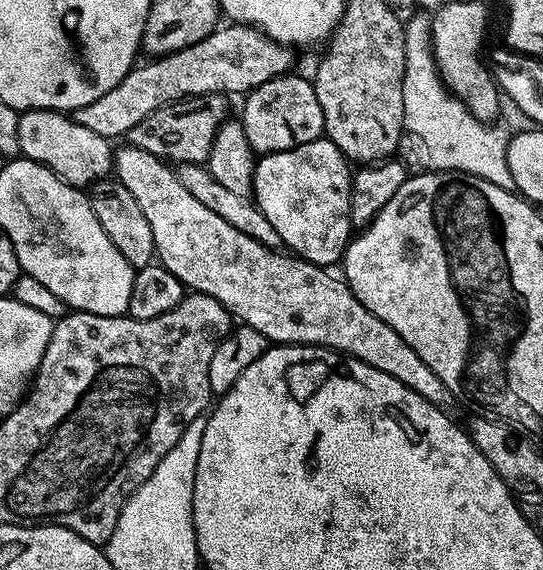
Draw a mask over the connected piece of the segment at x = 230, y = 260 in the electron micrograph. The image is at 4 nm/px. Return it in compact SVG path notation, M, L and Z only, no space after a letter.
M127 144L121 146L121 150L119 147L114 154L115 181L122 183L126 188L130 188L130 193L133 194L134 200L138 200L138 205L142 208L143 214L146 215L146 221L150 223L150 232L154 232L156 258L159 265L166 267L170 272L174 272L174 276L178 276L178 280L185 288L198 294L214 296L214 300L218 300L232 313L233 319L239 320L243 325L254 328L258 332L262 332L262 336L268 339L269 343L291 344L294 346L324 346L327 350L335 350L337 354L346 354L349 358L362 360L366 364L370 364L370 368L378 368L378 372L386 372L386 376L394 376L394 380L398 380L406 388L418 392L418 396L422 396L430 404L448 408L452 398L454 398L453 391L448 390L446 384L442 384L442 380L438 380L438 376L434 376L434 372L426 364L426 360L422 360L422 356L418 356L418 352L414 352L414 348L410 348L410 344L406 344L406 340L402 340L402 336L398 336L398 332L394 332L394 328L390 328L390 324L378 320L378 316L374 316L374 312L367 310L356 299L347 282L341 280L337 275L336 279L332 272L329 272L323 266L315 266L312 262L306 262L303 258L293 256L288 252L279 254L281 252L279 249L262 245L258 240L246 236L246 232L238 232L238 228L234 228L234 224L226 224L226 220L222 220L222 216L217 216L215 212L210 212L210 208L206 208L206 204L201 204L194 196L190 196L190 192L186 192L186 184L182 184L179 173L165 159L154 156L137 146Z

